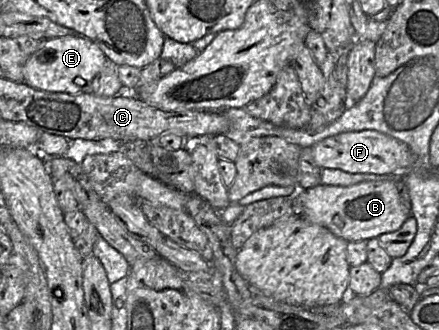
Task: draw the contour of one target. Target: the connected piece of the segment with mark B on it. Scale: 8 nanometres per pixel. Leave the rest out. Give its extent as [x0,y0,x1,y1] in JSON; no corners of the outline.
[296,179,411,242]

